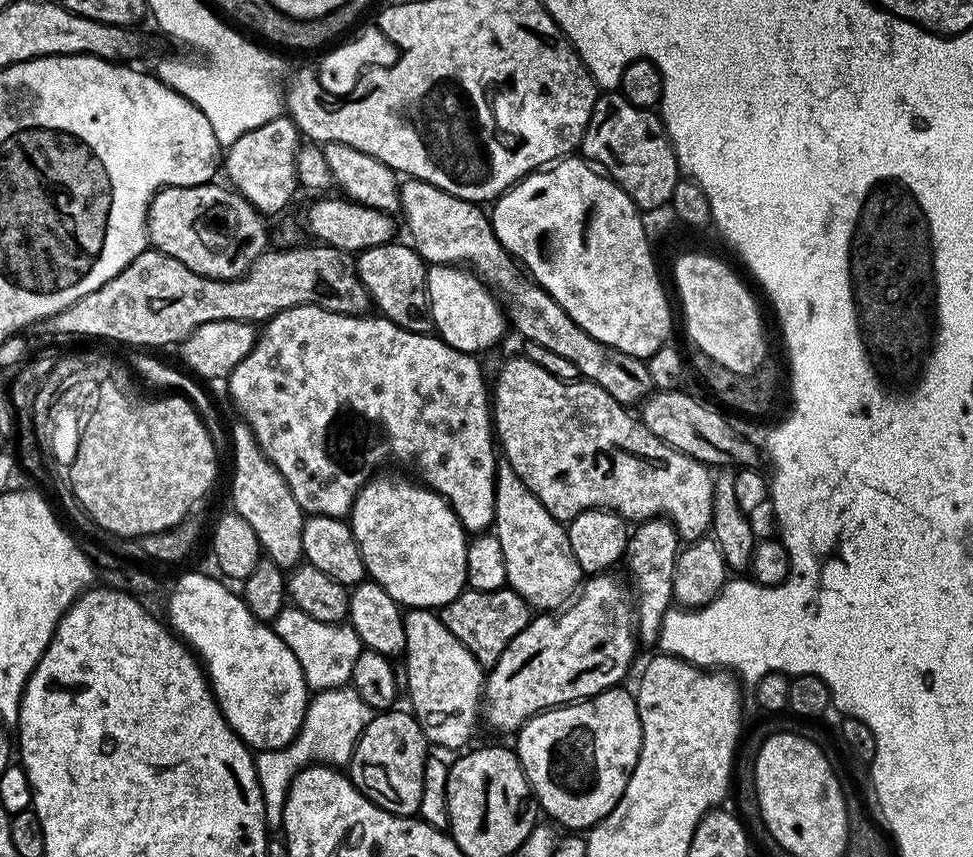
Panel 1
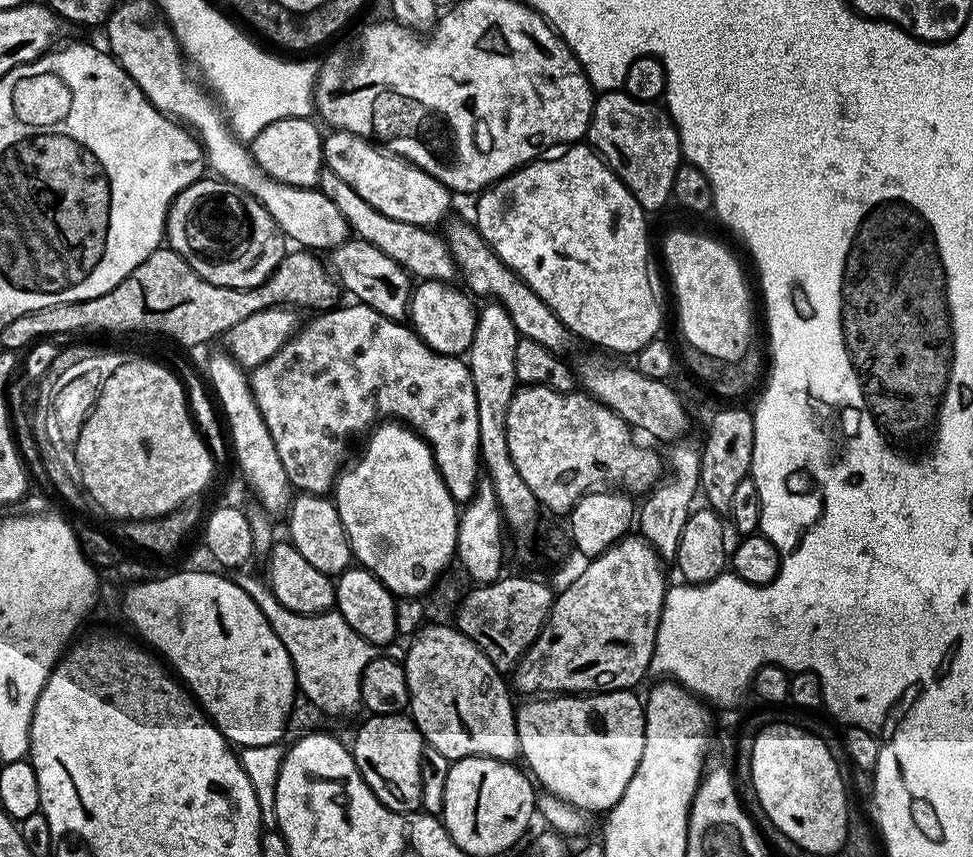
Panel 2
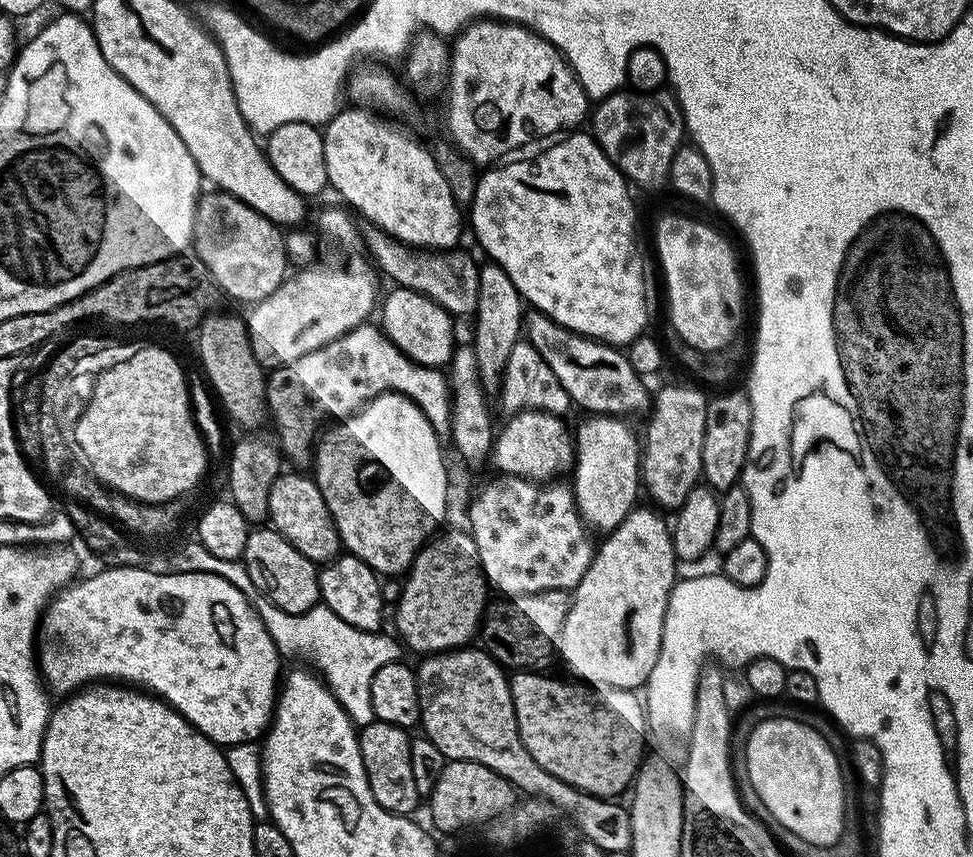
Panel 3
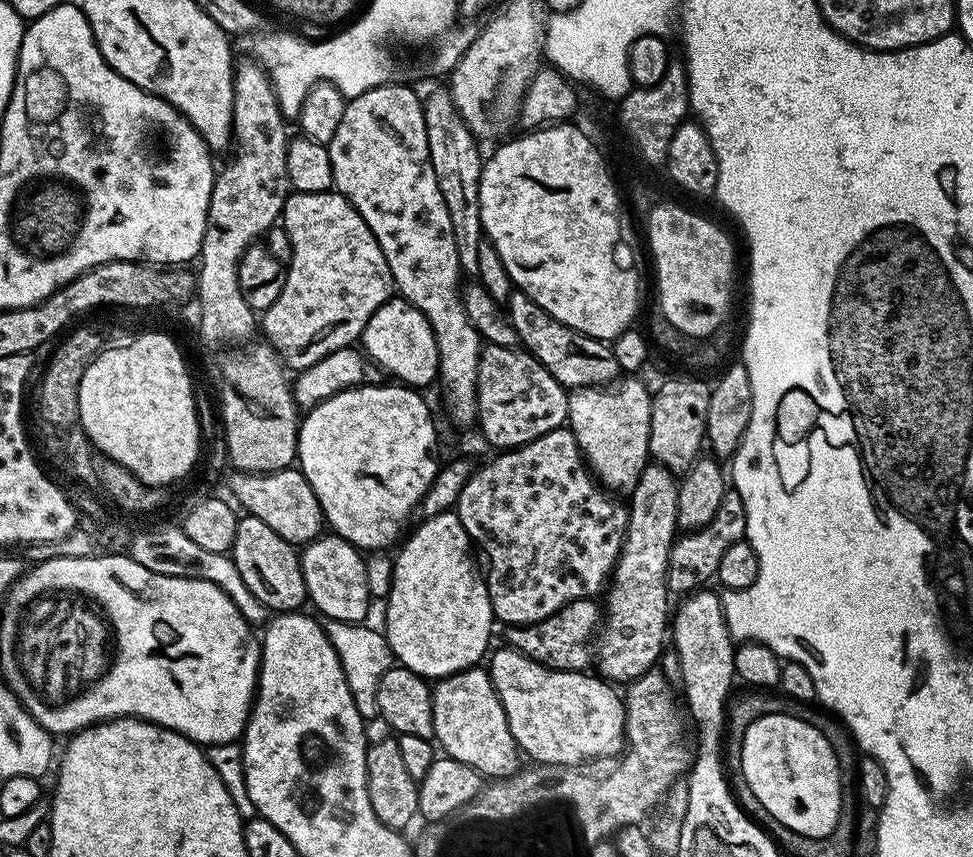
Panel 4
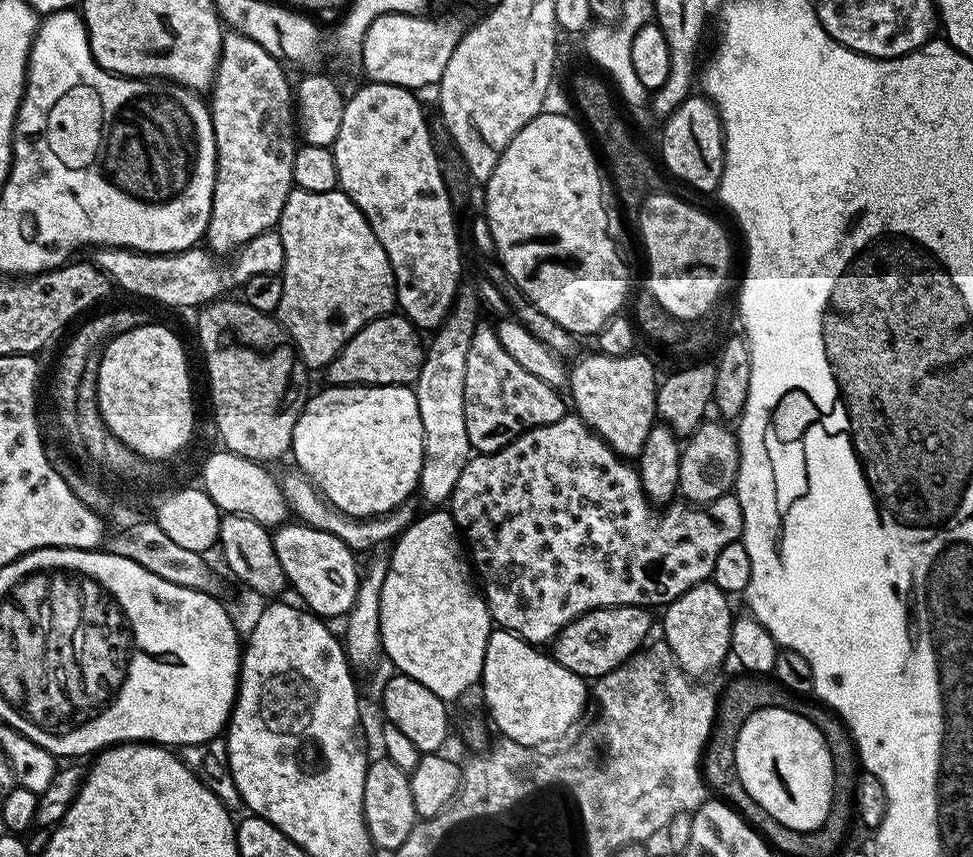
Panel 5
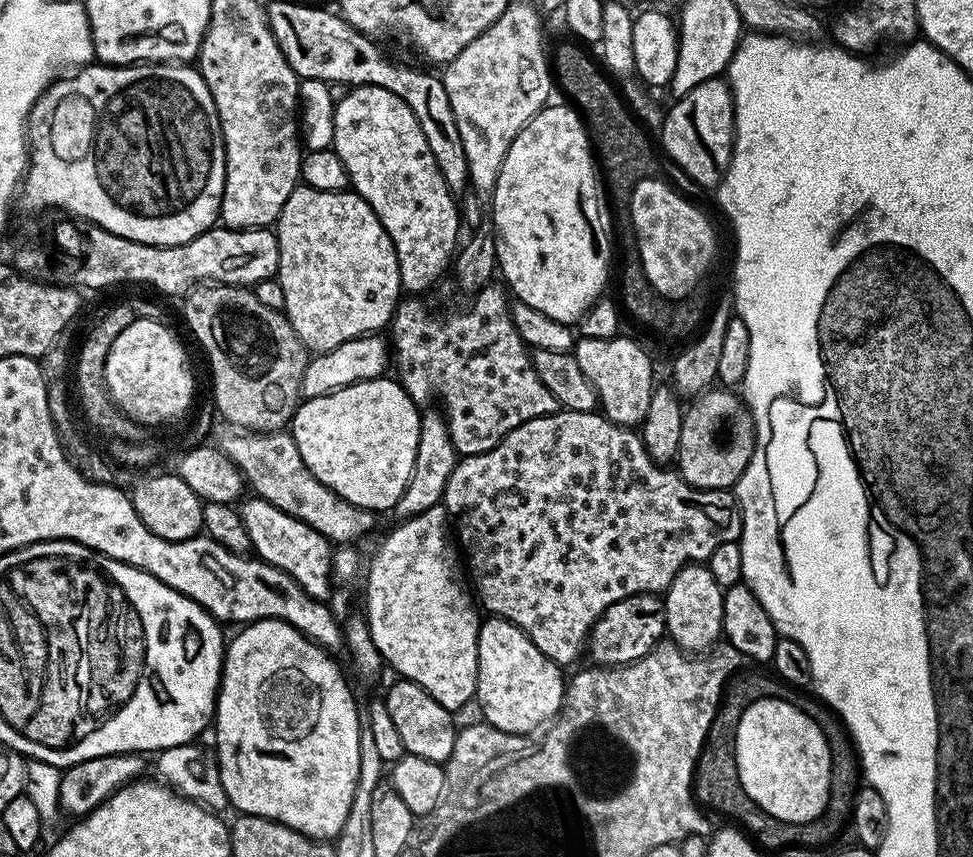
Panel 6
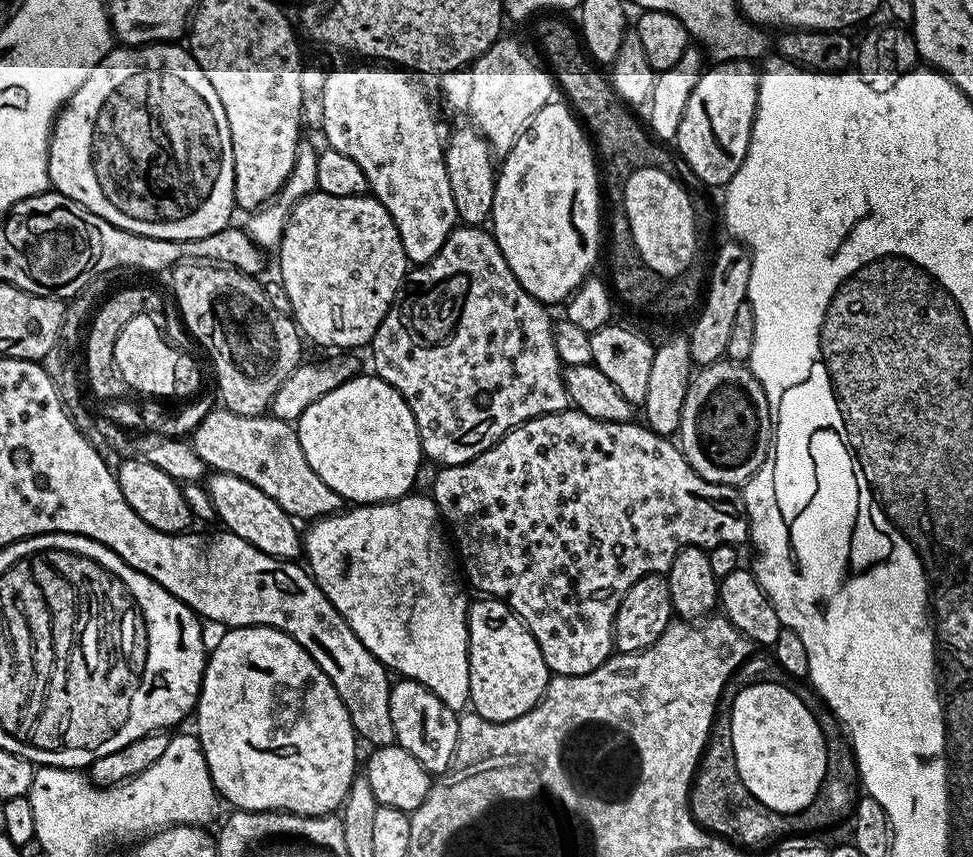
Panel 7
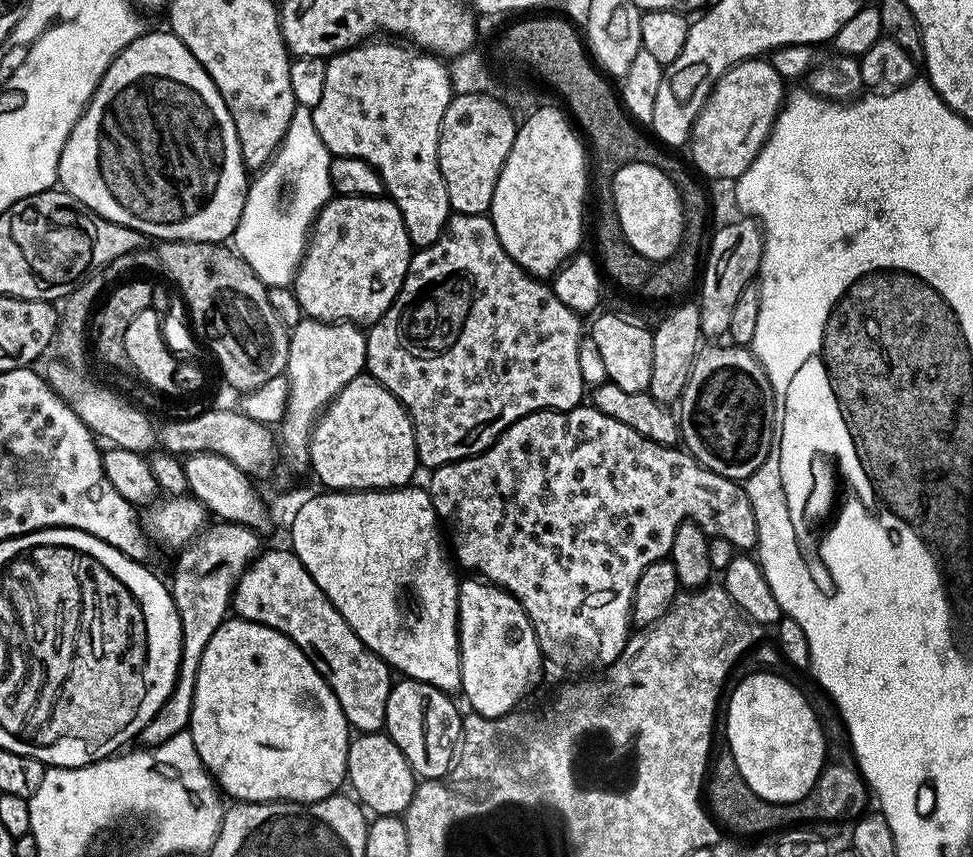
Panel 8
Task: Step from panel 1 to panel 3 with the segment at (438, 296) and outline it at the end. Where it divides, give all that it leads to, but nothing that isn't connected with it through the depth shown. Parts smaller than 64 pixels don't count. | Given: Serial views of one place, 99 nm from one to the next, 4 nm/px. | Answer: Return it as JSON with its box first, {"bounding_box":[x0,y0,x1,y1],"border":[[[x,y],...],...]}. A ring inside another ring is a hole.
{"bounding_box":[379,286,457,369],"border":[[[399,286],[391,289],[393,292],[388,297],[383,297],[382,307],[379,309],[379,327],[385,334],[412,359],[413,364],[421,364],[427,368],[443,369],[452,360],[452,354],[457,347],[456,332],[452,329],[454,318],[442,306],[438,306],[429,296],[423,296],[421,292],[415,292],[409,288]]]}

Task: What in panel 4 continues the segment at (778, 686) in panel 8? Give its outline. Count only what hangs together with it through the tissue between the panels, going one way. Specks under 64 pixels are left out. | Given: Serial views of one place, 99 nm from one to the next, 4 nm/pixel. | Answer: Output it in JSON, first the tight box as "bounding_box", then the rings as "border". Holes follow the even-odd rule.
{"bounding_box":[740,710,842,838],"border":[[[778,710],[774,714],[758,718],[758,722],[754,722],[746,730],[740,757],[740,772],[746,778],[750,790],[754,790],[754,798],[758,798],[762,806],[766,806],[766,810],[775,818],[776,823],[810,838],[826,838],[835,830],[842,807],[842,769],[830,742],[817,728],[810,726],[810,722],[806,722],[803,715],[787,716],[784,710]]]}

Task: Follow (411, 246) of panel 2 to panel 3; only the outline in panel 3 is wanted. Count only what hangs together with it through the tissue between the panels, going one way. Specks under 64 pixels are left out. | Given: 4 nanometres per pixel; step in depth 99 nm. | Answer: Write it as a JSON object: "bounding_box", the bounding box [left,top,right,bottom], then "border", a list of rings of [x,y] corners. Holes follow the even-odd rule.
{"bounding_box":[362,227,480,318],"border":[[[365,227],[362,244],[375,267],[393,281],[393,285],[409,288],[429,296],[438,306],[445,308],[453,318],[460,316],[475,317],[478,306],[478,274],[480,264],[468,252],[461,250],[421,250],[387,236],[380,228]]]}

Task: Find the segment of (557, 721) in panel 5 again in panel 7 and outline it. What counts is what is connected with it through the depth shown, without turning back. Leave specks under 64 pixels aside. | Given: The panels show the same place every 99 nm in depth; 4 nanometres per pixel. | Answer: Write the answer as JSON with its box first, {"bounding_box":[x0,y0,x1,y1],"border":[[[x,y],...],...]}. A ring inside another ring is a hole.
{"bounding_box":[468,599,550,722],"border":[[[476,599],[468,605],[470,708],[487,720],[510,722],[544,699],[550,673],[538,642],[534,642],[534,634],[530,634],[518,614],[501,600]]]}

